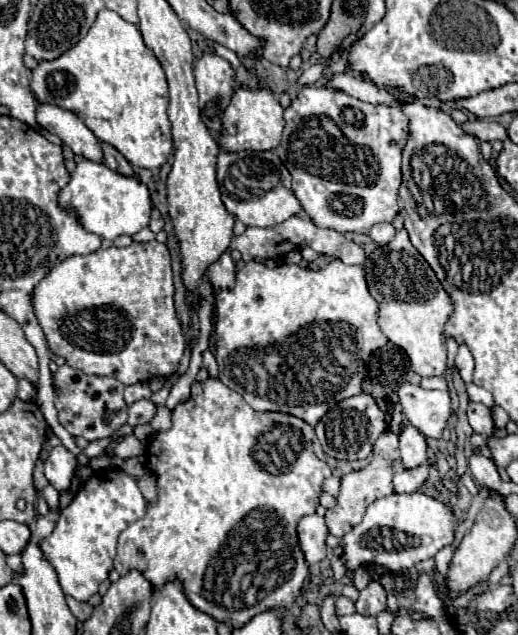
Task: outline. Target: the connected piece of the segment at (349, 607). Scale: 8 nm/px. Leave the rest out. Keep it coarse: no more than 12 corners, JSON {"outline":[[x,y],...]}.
{"outline":[[345,596],[335,600],[337,616],[355,614],[355,604]]}

